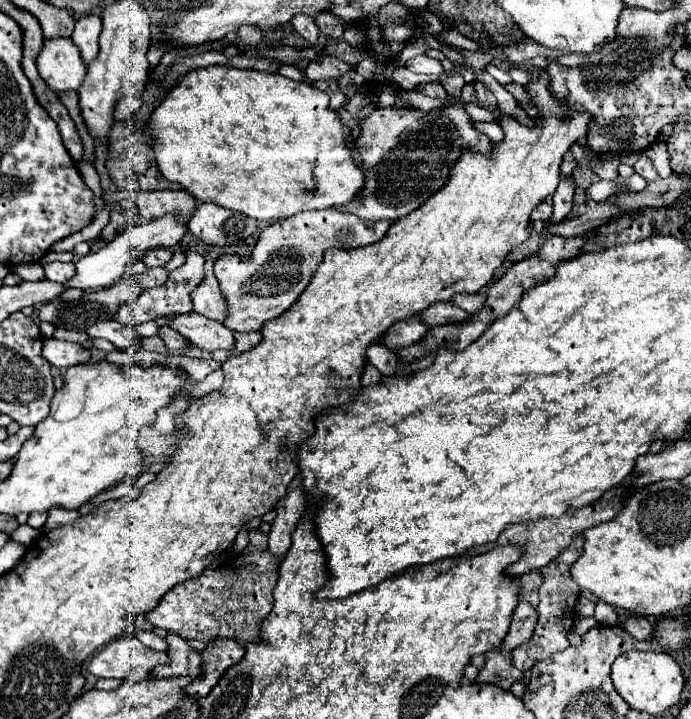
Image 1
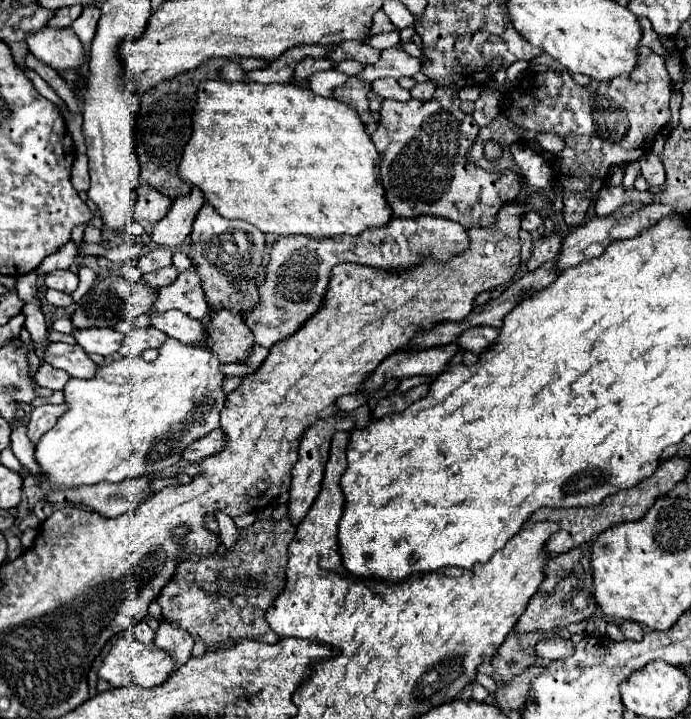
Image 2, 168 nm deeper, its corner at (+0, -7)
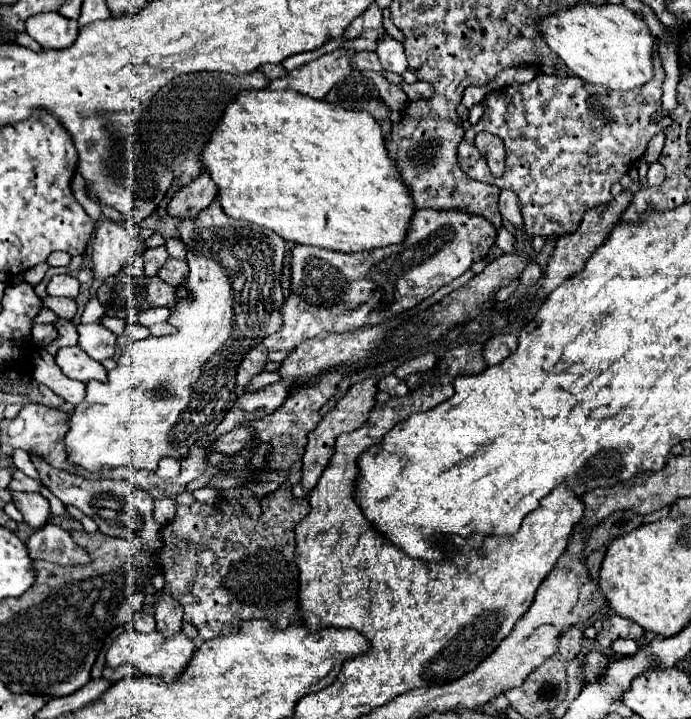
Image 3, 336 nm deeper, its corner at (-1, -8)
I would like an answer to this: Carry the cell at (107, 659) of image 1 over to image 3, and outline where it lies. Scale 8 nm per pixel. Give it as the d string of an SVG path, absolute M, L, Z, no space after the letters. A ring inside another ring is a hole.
M126 630L110 646L110 650L106 654L106 666L118 668L122 664L134 664L136 666L136 672L140 676L158 676L164 682L174 682L180 676L180 672L186 668L186 664L192 658L194 650L196 650L194 640L188 640L184 634L178 634L178 636L172 636L172 638L164 638L158 632L138 634L134 630Z

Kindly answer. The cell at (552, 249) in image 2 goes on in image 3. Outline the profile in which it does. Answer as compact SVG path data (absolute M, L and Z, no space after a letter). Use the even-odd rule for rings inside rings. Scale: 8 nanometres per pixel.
M532 260L532 262L528 262L528 266L524 268L520 280L522 280L524 286L532 286L532 284L538 282L540 276L542 276L542 268L540 268L540 264L538 264L536 260Z

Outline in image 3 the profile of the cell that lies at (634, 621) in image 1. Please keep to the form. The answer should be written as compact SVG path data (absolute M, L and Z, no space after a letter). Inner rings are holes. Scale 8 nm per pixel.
M608 616L604 622L602 622L602 630L596 634L596 642L604 648L608 648L612 644L612 640L616 638L632 638L632 640L640 640L644 636L644 628L638 626L636 622L630 622L622 616Z

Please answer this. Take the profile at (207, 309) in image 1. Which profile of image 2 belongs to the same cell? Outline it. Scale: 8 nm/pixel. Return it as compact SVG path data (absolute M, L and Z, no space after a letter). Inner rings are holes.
M215 311L205 321L205 327L213 339L215 353L223 363L243 363L255 345L253 333L241 317L235 317L229 311Z

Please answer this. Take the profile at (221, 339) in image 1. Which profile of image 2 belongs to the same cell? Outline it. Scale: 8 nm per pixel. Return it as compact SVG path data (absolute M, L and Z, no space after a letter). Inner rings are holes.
M165 311L165 313L149 313L151 325L165 335L181 341L181 343L207 343L207 333L201 321L187 317L181 311Z

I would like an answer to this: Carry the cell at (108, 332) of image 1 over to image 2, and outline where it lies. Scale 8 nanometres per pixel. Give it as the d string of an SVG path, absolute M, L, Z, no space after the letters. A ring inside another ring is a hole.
M99 327L77 329L73 337L87 353L99 353L105 357L119 351L123 343L123 335L117 329L99 329Z

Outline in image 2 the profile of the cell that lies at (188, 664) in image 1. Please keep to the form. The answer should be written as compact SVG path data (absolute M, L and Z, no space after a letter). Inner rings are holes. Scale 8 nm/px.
M161 619L161 625L155 633L155 641L153 641L159 649L167 649L173 659L175 659L175 665L183 665L183 661L187 661L191 657L191 649L193 649L193 637L185 631L185 629L179 629L175 625L171 625L171 621L167 619Z

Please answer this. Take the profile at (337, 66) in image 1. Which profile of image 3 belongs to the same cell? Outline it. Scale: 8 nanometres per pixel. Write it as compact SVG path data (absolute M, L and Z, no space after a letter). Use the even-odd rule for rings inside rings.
M386 36L380 44L378 44L378 56L380 56L380 64L384 70L402 74L408 64L406 64L406 56L404 56L404 46L400 42L396 42L394 38Z

